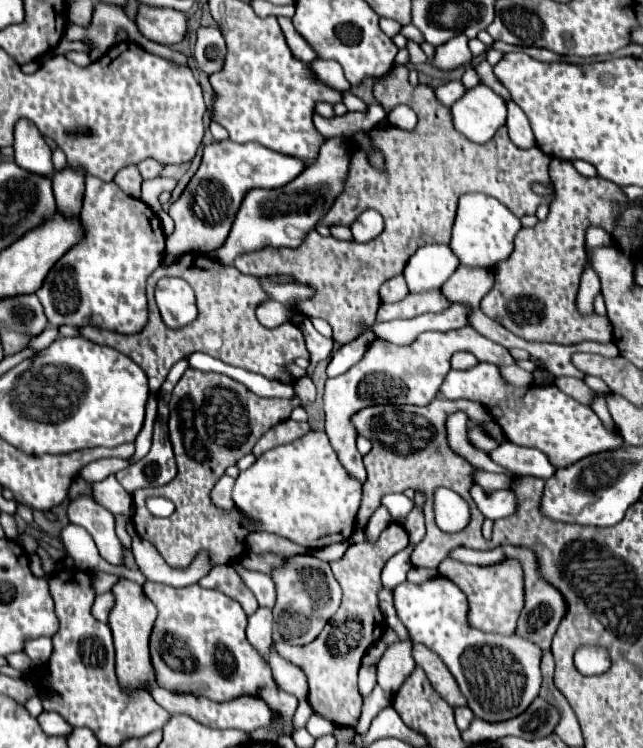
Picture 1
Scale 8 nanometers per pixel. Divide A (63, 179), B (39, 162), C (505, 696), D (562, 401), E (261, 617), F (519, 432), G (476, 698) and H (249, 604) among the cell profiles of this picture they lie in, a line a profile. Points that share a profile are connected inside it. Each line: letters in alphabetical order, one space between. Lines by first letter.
A
B
C G
D F
E
H

